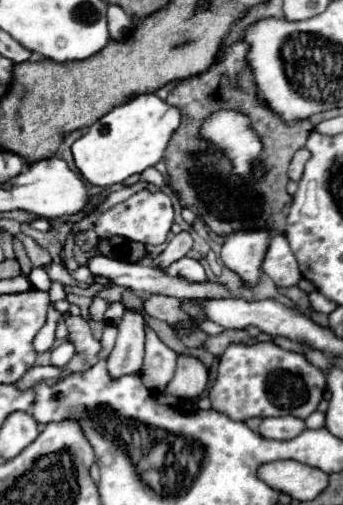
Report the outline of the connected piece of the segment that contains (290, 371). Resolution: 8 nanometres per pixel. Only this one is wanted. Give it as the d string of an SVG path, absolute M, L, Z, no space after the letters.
M273 341L261 343L231 343L219 361L217 379L209 391L213 409L223 411L235 421L249 417L283 417L293 415L307 419L317 411L325 393L325 375L313 367L301 353L281 349Z

